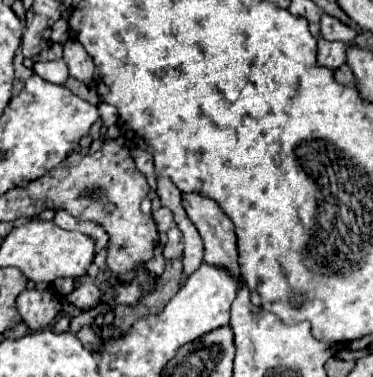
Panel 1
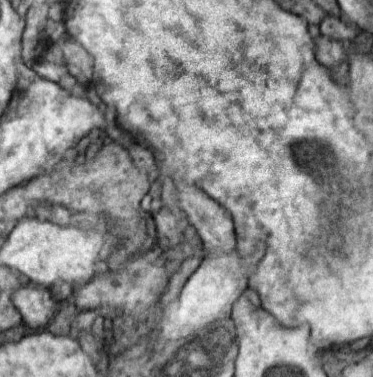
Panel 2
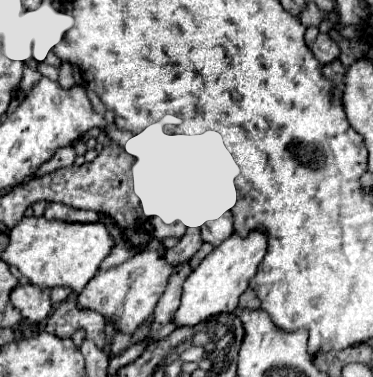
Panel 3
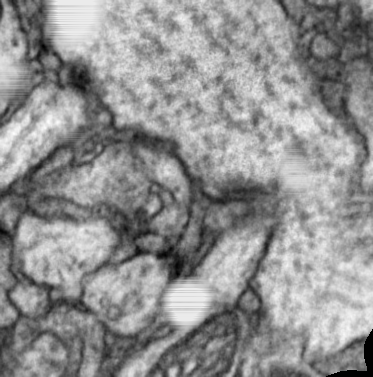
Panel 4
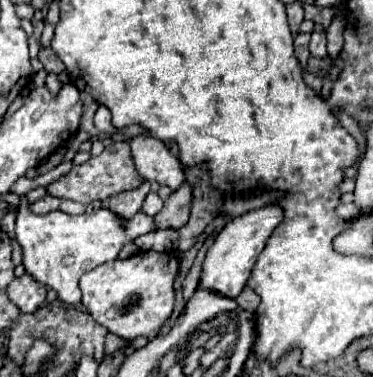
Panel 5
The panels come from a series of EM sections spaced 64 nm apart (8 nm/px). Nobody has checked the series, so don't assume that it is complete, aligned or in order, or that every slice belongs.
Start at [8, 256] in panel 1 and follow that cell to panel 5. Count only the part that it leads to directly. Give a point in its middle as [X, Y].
[58, 249]

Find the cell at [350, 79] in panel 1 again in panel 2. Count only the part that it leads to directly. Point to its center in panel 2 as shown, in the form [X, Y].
[340, 74]

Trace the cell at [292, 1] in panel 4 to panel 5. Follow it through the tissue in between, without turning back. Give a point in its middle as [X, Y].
[295, 12]

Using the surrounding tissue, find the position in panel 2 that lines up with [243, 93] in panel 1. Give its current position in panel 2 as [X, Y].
[243, 93]

